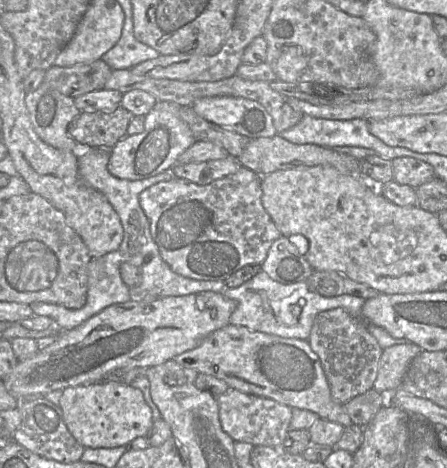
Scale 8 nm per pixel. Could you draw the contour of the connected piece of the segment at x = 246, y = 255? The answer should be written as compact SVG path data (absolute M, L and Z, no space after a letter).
M241 166L236 173L217 179L208 185L201 186L186 179L173 178L154 184L140 193L139 204L149 220L151 237L157 245L162 260L173 272L194 280L225 281L242 267L261 265L265 261L272 244L282 236L282 233L262 205L262 178L263 176Z

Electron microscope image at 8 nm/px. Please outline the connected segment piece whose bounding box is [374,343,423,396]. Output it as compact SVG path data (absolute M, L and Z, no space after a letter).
M414 343L396 344L385 348L380 358L374 389L384 396L395 391L401 385L411 362L422 350Z

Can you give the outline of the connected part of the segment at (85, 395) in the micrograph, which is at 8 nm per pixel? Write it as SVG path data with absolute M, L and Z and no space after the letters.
M101 381L63 390L59 407L72 436L85 448L128 446L134 439L148 435L153 425L151 408L143 392L129 384Z

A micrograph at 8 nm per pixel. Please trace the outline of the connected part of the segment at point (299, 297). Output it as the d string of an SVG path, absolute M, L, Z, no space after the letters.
M263 270L237 288L225 288L223 294L237 302L237 307L230 317L230 324L283 338L303 340L309 339L314 319L318 313L343 308L353 318L361 320L363 318L362 307L365 303L364 298L355 295L324 297L318 292L311 292L305 281L282 284L270 278Z

